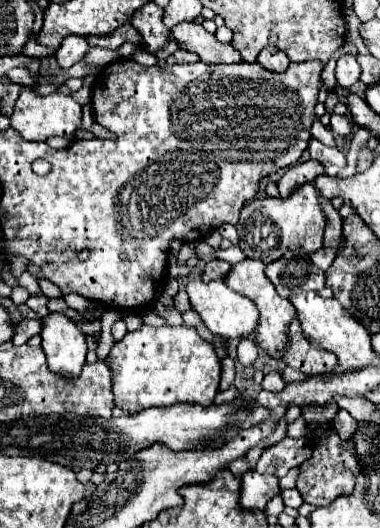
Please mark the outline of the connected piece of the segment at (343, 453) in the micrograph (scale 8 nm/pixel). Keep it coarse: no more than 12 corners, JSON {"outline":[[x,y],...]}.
{"outline":[[330,428],[314,440],[296,488],[304,502],[330,506],[352,494],[364,468],[354,438]]}

